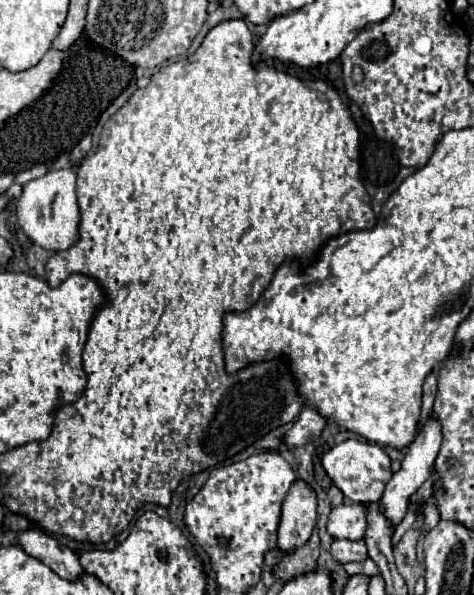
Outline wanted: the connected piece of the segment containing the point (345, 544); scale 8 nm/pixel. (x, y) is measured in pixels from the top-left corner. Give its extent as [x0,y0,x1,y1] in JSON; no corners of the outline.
[332,540,368,564]

